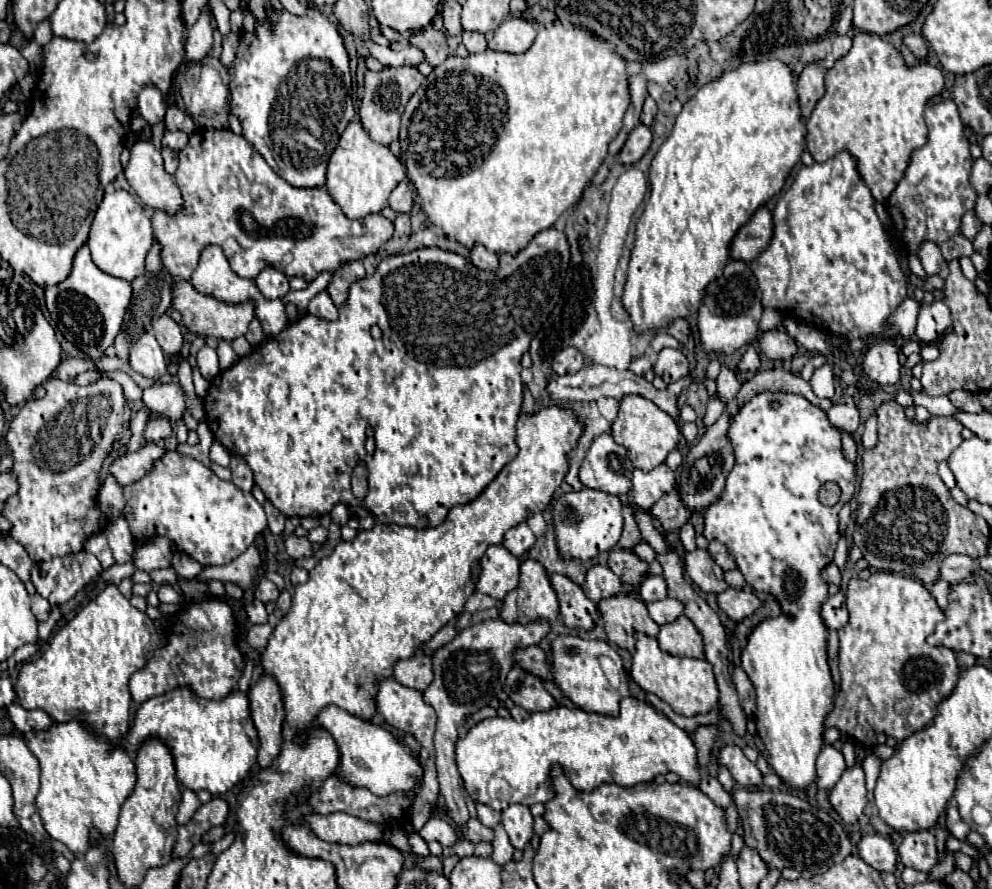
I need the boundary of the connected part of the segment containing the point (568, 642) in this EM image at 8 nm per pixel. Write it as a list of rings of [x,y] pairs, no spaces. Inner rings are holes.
[[[557,636],[553,642],[553,650],[549,654],[551,664],[553,664],[553,676],[555,676],[555,684],[563,690],[563,694],[567,694],[581,710],[585,712],[595,712],[595,714],[605,714],[605,716],[617,716],[619,712],[619,702],[627,696],[631,696],[629,692],[629,684],[627,684],[627,676],[621,668],[621,658],[619,654],[603,640],[583,640],[579,636]],[[607,656],[611,658],[615,664],[619,664],[619,674],[621,674],[621,682],[619,686],[611,686],[611,682],[607,680],[599,658]]]

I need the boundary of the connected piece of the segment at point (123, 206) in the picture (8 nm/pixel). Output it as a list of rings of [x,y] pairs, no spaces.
[[[107,190],[103,202],[97,208],[93,218],[87,246],[91,250],[91,258],[105,274],[123,278],[131,282],[133,278],[145,272],[145,258],[153,244],[153,228],[151,218],[143,212],[141,204],[133,198],[133,194],[125,190]]]

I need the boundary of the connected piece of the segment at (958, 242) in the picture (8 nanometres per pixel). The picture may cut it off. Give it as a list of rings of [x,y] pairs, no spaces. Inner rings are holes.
[[[959,234],[941,244],[941,254],[943,254],[945,262],[957,260],[961,256],[971,256],[973,254],[973,244],[965,236]]]

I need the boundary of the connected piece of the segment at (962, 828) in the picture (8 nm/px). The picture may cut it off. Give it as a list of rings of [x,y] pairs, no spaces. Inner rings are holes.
[[[951,798],[949,806],[947,806],[947,812],[945,812],[945,824],[947,824],[947,830],[957,838],[957,840],[965,840],[967,834],[969,834],[969,826],[963,822],[963,818],[959,816],[957,812],[957,804],[955,800]]]

